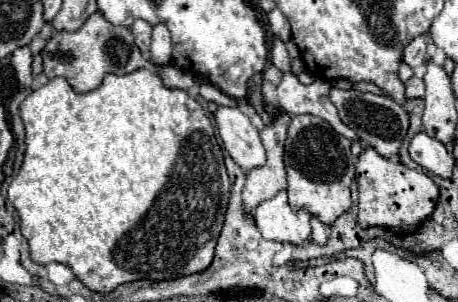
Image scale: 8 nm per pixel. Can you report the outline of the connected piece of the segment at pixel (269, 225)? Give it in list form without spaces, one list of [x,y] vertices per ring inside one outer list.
[[[286,190],[260,202],[252,216],[256,220],[256,228],[266,240],[292,244],[310,240],[310,214],[304,208],[294,210],[286,200]]]

